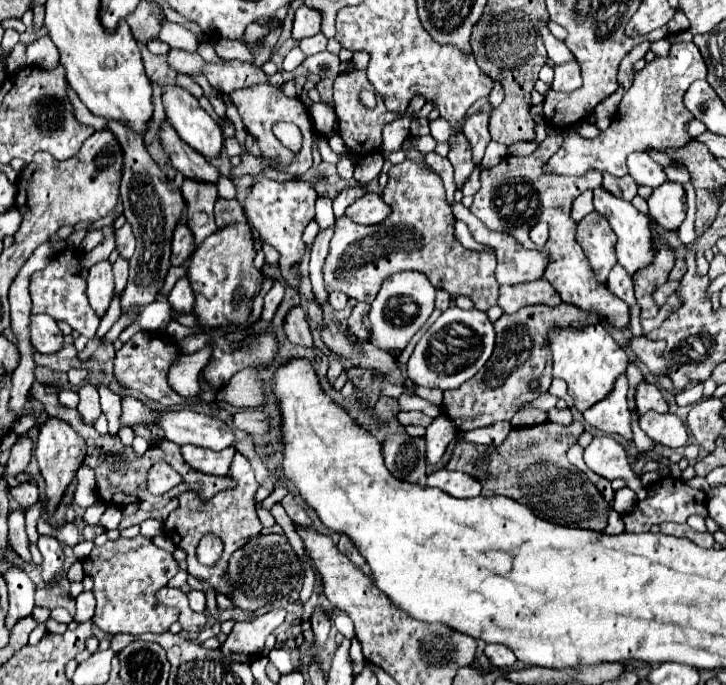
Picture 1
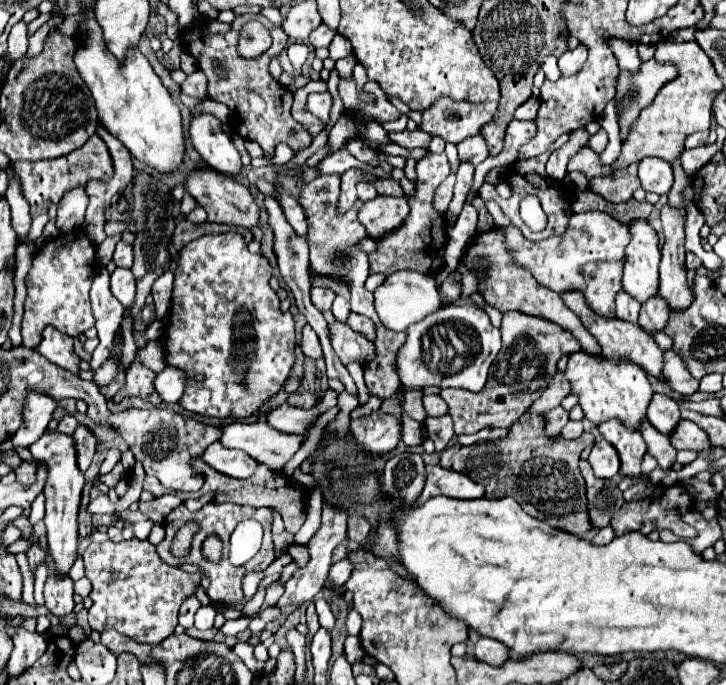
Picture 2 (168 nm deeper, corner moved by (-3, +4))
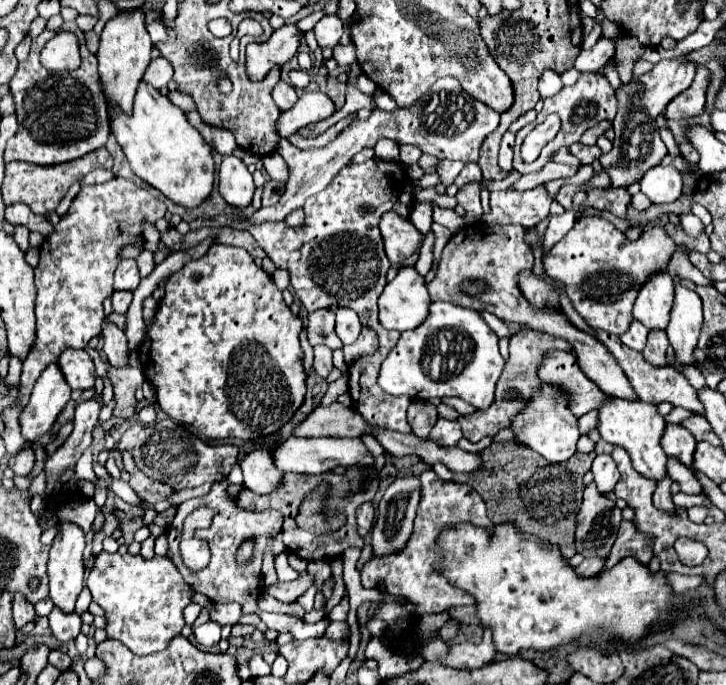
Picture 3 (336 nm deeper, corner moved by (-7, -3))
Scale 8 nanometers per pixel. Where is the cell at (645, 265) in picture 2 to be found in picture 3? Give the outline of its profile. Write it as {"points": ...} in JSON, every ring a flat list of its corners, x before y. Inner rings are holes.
{"points":[[656,273,640,289,634,303,634,319,638,319,648,331,666,329,670,321,670,309,674,301,674,285,668,273]]}

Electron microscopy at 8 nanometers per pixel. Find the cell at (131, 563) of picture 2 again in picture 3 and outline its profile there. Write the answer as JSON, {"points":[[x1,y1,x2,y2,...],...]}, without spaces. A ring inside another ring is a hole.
{"points":[[102,551,94,569,88,575,88,589,108,619,106,633,110,639,120,639,136,655,150,655,166,649,170,639,182,631,182,611,192,603,192,589,168,557,154,557,150,561,140,555,120,555]]}

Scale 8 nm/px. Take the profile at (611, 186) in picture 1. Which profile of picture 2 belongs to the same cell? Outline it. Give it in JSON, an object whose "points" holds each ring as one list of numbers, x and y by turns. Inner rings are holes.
{"points":[[628,166,626,170,620,170,614,176,594,178,590,184,592,192,598,192,610,202,628,202,634,190,638,188,640,188,640,180,636,176,636,166]]}

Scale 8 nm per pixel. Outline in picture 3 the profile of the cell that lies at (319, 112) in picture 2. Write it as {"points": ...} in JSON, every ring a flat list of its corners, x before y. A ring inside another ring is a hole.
{"points":[[306,91,298,103,280,113,280,121,276,121,276,131,280,133,280,137,290,137,296,133,296,129,302,129,310,123,316,123,316,121,322,121,326,117,330,117,334,113,334,103,320,91]]}

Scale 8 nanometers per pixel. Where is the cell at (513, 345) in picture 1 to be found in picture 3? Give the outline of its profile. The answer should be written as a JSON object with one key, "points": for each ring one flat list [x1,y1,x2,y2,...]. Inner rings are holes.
{"points":[[520,331,518,335,514,335,510,339,510,359,504,365,504,371,496,383,496,397,494,403,488,409,476,411,472,415,460,415,458,423,462,427,462,433,468,441,480,441,484,437,494,437,500,429,510,425,510,417,516,415,520,409,526,407,528,399,532,397,532,393,538,389,538,373,536,367,538,363,544,359,544,353,548,349,562,349,562,351,572,351,572,345,562,339,562,337,552,337,548,333,542,331]]}

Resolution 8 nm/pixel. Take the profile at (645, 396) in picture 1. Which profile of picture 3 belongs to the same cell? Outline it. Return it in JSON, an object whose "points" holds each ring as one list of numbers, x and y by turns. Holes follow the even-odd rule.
{"points":[[668,425,662,437,662,447,668,457,682,461,690,471,696,471,692,467,692,453,696,451,696,439,684,427]]}

